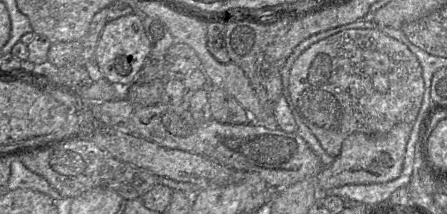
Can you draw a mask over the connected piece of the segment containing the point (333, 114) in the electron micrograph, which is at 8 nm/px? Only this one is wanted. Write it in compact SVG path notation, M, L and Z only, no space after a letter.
M349 29L320 40L293 63L289 93L303 122L327 154L336 158L344 140L353 133L381 136L400 123L414 123L421 109L425 84L418 58L400 41L376 29Z

